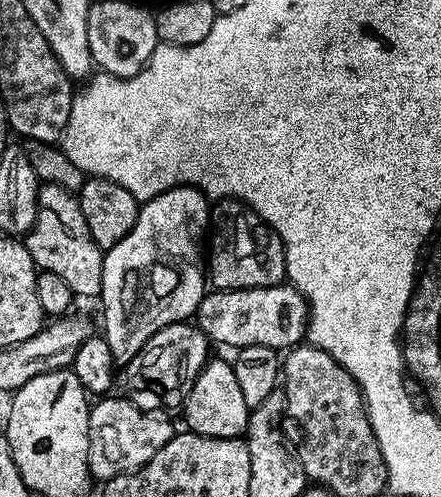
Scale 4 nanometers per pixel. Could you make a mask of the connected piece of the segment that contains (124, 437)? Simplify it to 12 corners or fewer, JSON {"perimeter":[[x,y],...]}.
{"perimeter":[[126,397],[91,407],[96,480],[136,471],[177,434]]}

